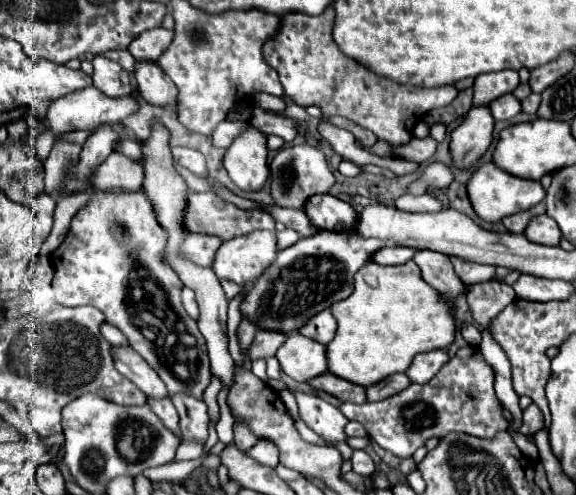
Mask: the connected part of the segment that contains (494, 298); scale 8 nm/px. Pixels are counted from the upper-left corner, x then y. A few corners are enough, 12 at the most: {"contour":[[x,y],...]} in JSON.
{"contour":[[471,285],[473,319],[487,327],[511,301],[509,285]]}

